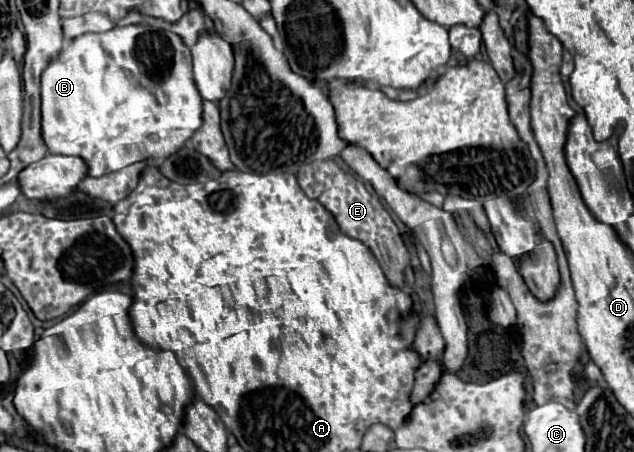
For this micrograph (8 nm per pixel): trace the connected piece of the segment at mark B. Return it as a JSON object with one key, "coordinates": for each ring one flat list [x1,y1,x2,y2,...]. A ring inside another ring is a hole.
{"coordinates":[[139,23,139,25,125,25,125,27,115,27,105,33,89,33,89,35,79,35,77,39,71,39,67,45,63,45,61,53,49,67,41,73,41,137,45,139,45,145,49,153,59,153,59,155,75,155,81,157,87,163,87,175,89,177,101,177,111,171,119,171,131,163,145,161,145,159,163,159,173,155,173,151,179,151,183,143,201,127,201,107,203,99,197,91,197,85,193,81,193,69,191,69,191,53,187,45,181,41,179,35]]}

